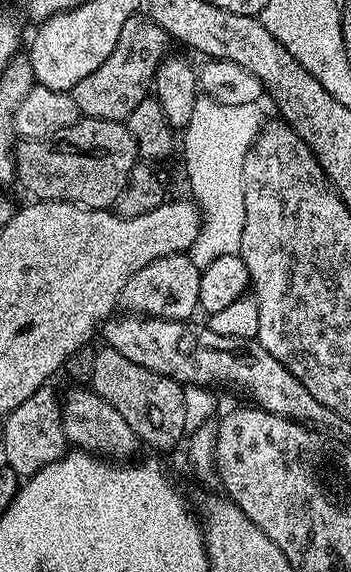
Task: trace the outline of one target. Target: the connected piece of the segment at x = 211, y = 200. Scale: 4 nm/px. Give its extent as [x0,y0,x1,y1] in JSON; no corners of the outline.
[183,99,263,270]

